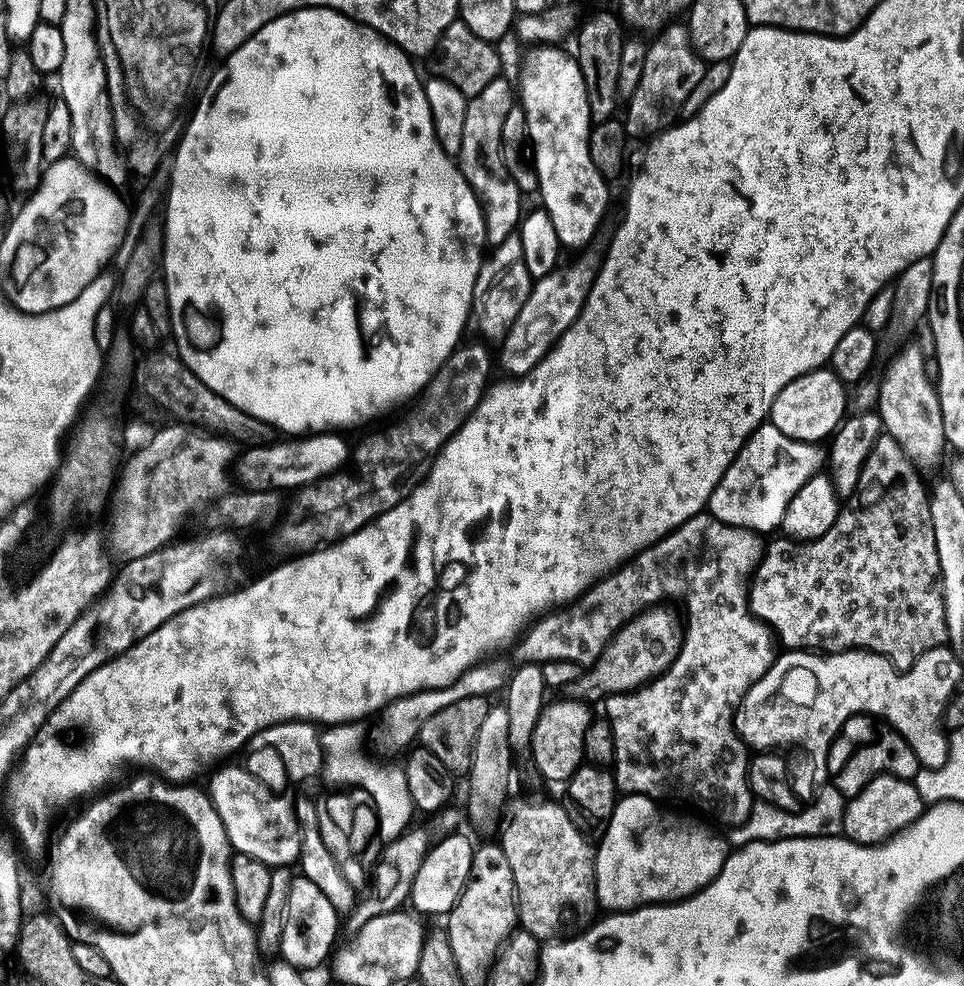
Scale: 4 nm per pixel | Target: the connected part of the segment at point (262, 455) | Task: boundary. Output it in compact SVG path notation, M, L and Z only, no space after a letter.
M336 430L326 432L318 432L315 434L304 434L299 438L284 438L281 444L265 443L263 446L252 446L247 449L241 460L238 460L238 468L240 464L240 480L245 489L253 492L266 492L272 489L280 490L281 487L299 489L301 486L315 484L316 481L330 476L334 472L340 471L348 463L350 455L350 444L343 440L341 433Z

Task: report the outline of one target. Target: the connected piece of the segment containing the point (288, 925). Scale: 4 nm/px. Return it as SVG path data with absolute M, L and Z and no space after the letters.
M297 875L288 886L288 897L284 903L279 955L290 967L299 970L316 967L324 958L327 959L326 952L330 952L337 943L336 920L338 914L334 906L330 906L330 898L326 898L326 894L322 894L322 890L318 890L310 878Z

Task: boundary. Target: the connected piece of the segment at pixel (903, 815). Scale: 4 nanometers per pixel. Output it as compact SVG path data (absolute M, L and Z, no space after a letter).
M879 776L844 806L843 835L856 844L879 844L912 824L926 807L915 783L897 776Z

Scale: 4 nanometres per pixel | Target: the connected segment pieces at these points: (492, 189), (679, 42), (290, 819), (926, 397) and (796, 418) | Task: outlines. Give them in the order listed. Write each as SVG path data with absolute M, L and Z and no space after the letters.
M504 78L490 82L482 94L471 97L466 106L466 127L462 130L462 146L458 153L460 172L472 187L472 193L480 199L480 209L484 212L484 239L492 246L512 236L522 219L521 190L515 182L501 176L504 168L502 126L506 123L506 114L510 114L513 107L514 88Z
M669 22L655 33L656 40L647 45L642 66L642 78L638 78L638 86L631 98L627 99L628 120L626 131L629 137L644 136L651 138L666 128L677 123L686 98L690 98L690 90L702 82L702 74L706 67L700 59L688 33L687 27L680 22Z
M227 764L217 767L211 773L212 781L206 785L206 791L212 798L218 818L222 818L222 826L228 835L229 844L239 855L258 858L258 862L268 865L271 869L295 865L300 859L300 824L296 821L295 803L291 799L288 801L287 795L284 794L256 796L258 781L255 775L247 767L244 769L236 764Z
M908 344L888 364L884 372L884 381L878 384L878 415L883 431L898 446L902 446L902 454L910 460L916 470L932 468L940 460L940 455L946 449L944 438L944 419L940 410L940 398L936 395L935 385L930 379L930 368L924 365L924 352L916 344Z
M831 367L816 368L813 372L794 378L794 382L786 382L778 398L774 398L770 423L786 438L801 440L807 444L824 442L840 426L840 421L846 415L844 409L844 391L846 385L832 373Z

